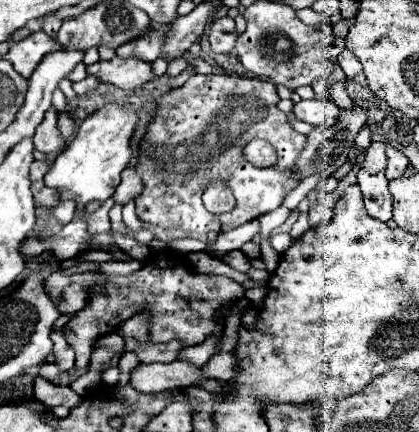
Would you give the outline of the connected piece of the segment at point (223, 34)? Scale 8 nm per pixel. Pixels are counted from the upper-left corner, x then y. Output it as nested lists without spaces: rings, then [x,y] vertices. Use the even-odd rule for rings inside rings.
[[[224,16],[212,22],[210,32],[208,32],[208,40],[210,40],[210,50],[216,54],[230,54],[234,50],[234,42],[236,42],[236,34],[234,34],[234,20]]]

